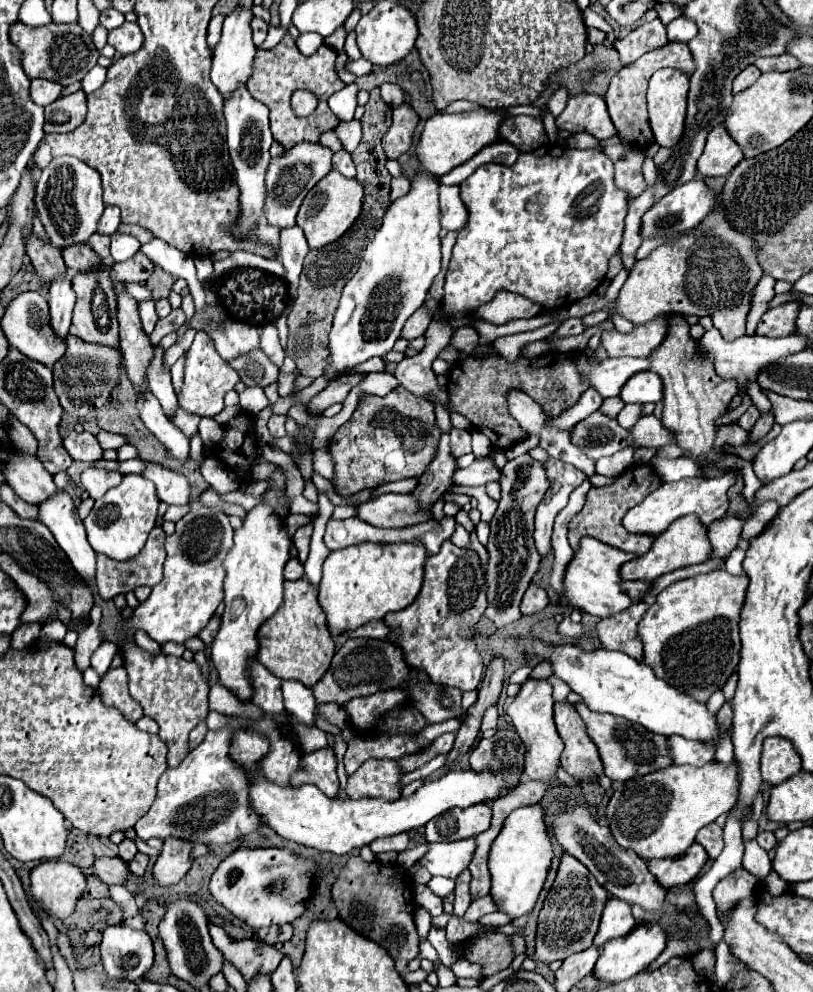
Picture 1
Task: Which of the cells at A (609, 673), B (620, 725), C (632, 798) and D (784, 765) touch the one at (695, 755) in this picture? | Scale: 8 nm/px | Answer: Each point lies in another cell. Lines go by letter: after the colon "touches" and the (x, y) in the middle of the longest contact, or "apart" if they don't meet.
A: touches (693, 740)
B: touches (669, 751)
C: touches (693, 765)
D: apart

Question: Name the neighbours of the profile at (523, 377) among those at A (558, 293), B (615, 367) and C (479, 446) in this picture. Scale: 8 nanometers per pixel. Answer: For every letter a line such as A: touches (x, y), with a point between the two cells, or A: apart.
A: apart
B: touches (580, 371)
C: touches (486, 435)

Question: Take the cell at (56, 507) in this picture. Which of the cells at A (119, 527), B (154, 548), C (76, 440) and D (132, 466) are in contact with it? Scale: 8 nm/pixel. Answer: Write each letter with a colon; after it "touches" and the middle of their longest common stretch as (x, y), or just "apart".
A: touches (87, 538)
B: touches (96, 566)
C: apart
D: apart

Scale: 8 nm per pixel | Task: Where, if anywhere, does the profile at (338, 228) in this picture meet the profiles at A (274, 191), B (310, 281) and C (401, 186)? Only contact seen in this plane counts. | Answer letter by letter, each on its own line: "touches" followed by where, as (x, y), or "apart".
A: touches (308, 192)
B: touches (352, 224)
C: apart

